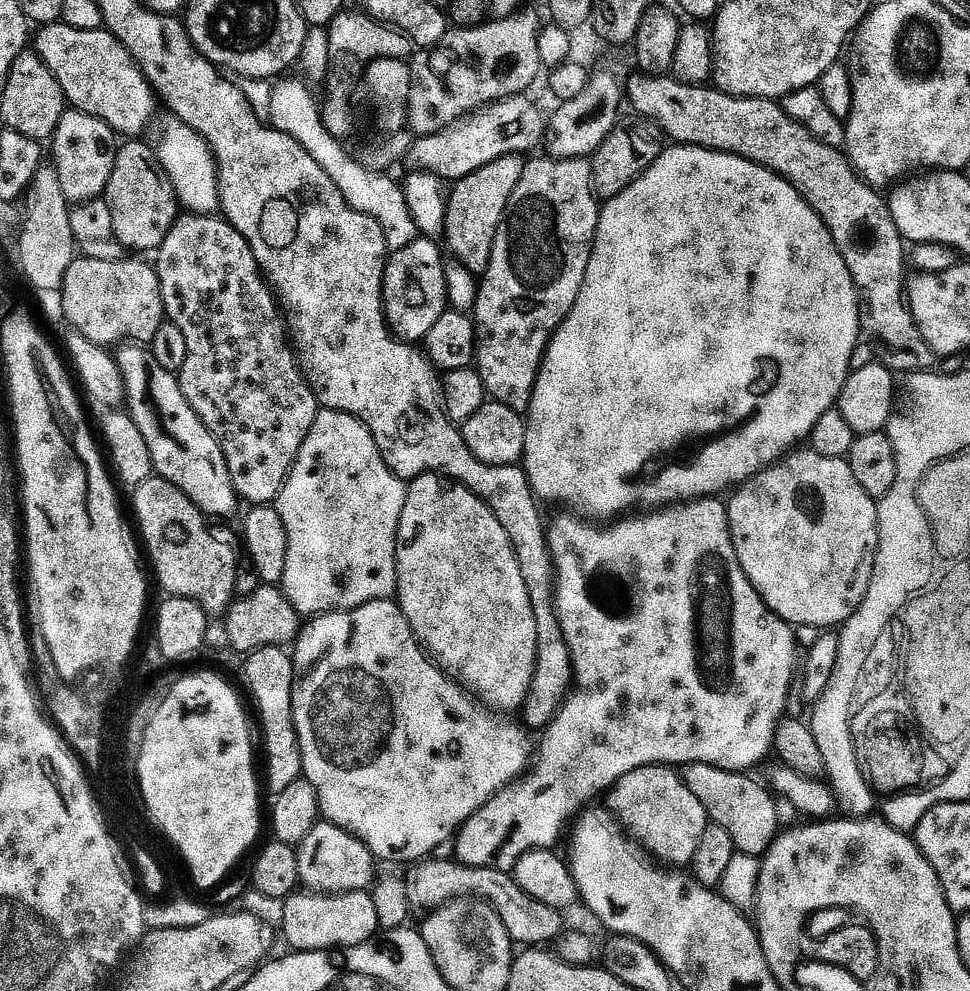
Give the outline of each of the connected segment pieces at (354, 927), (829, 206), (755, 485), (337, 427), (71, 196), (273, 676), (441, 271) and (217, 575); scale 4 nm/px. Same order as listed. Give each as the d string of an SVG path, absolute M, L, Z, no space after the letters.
M297 890L284 899L285 914L278 924L284 927L284 940L292 952L331 952L353 948L381 931L371 891L315 892Z
M635 74L626 80L626 100L632 103L632 112L653 120L669 141L677 140L677 145L687 146L692 150L725 152L729 158L749 160L753 166L767 168L769 173L783 178L791 184L800 199L815 210L822 218L825 229L832 235L835 248L840 251L840 258L846 266L849 277L856 284L856 291L862 297L862 304L868 307L868 324L872 332L892 352L879 353L879 363L885 364L893 374L911 374L930 372L937 367L938 357L932 347L922 338L908 308L906 295L906 241L900 235L898 226L888 209L887 199L877 189L869 186L859 172L853 168L847 155L841 149L831 148L818 142L812 135L791 120L784 113L783 107L774 100L755 100L752 96L731 96L721 92L715 86L697 86L683 84L671 75L649 78Z
M793 450L787 456L777 459L775 464L769 464L762 472L757 472L749 480L744 481L727 497L728 525L734 542L734 550L738 554L738 562L750 578L754 590L766 602L775 616L780 616L786 623L793 626L801 624L804 628L820 628L816 630L832 630L837 626L843 626L847 620L855 614L858 606L866 598L866 590L870 590L870 582L876 565L876 551L880 545L880 510L877 501L873 500L866 490L862 490L858 478L854 478L854 470L850 470L847 459L826 458L822 454L811 450Z
M320 408L317 411L314 426L310 430L306 442L302 442L298 458L288 475L288 481L284 483L284 489L280 491L274 502L278 518L282 518L282 526L286 526L286 538L288 539L286 574L282 581L282 591L297 615L301 618L325 616L327 612L354 610L358 606L366 606L375 600L391 600L396 596L396 539L402 518L402 506L406 506L407 493L408 484L400 477L395 476L386 466L370 430L361 420L354 418L348 412L339 412L333 408Z
M65 111L58 130L50 141L56 177L62 186L62 194L70 202L99 200L104 195L114 170L114 158L118 147L118 134L106 122L85 112Z
M260 648L257 652L247 653L244 664L244 676L248 679L248 688L256 699L256 708L260 711L260 728L264 731L264 752L268 755L268 788L275 794L286 790L290 782L301 779L304 771L300 739L294 722L292 705L292 687L294 666L292 657L284 648Z
M417 238L385 261L383 296L384 315L389 329L404 343L421 343L431 327L448 310L446 258L433 239Z
M154 474L133 489L132 496L156 580L168 591L167 595L193 600L209 614L227 613L237 595L235 550L208 529L209 521L200 508L168 480Z

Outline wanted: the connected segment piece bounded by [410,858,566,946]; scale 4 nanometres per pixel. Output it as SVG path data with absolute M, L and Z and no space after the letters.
M429 859L421 863L416 877L410 880L411 899L421 904L424 910L431 910L445 901L458 896L479 896L488 901L496 913L502 918L506 930L513 942L520 946L548 946L559 941L566 931L561 909L546 906L546 902L538 902L538 898L530 898L516 884L509 873L499 872L493 868L470 868L465 864L456 863L455 859Z

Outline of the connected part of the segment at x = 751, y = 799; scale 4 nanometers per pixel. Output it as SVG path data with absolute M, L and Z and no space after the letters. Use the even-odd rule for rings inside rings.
M690 764L686 768L690 791L694 798L698 798L698 802L702 802L709 821L724 827L730 833L737 852L760 858L774 843L782 825L780 812L776 809L777 797L763 783L760 785L748 776L750 775L744 772L727 772L709 764Z

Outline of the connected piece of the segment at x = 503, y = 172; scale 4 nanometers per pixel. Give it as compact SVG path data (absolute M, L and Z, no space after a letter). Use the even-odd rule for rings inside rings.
M523 155L503 156L482 166L482 170L474 170L474 174L466 174L466 178L455 181L447 193L443 243L448 243L451 259L477 278L483 277L490 266L498 226L506 214L510 194L514 194L514 186L518 186L518 178L522 178L525 163Z

